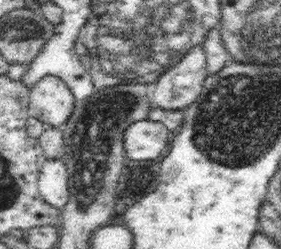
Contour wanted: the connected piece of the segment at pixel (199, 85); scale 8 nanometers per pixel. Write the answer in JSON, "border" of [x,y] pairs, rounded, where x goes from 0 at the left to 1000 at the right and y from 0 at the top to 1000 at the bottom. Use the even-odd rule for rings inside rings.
{"border":[[[715,181],[669,209],[552,321],[534,357],[541,422],[577,442],[637,450],[712,386],[740,305],[733,221]]]}

